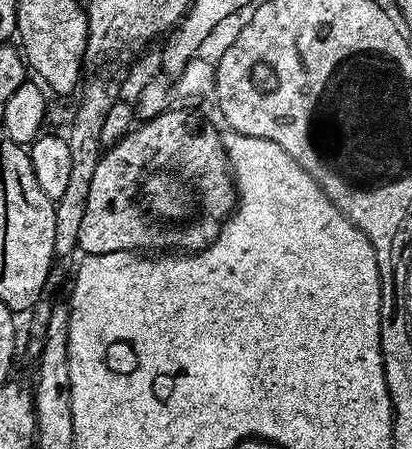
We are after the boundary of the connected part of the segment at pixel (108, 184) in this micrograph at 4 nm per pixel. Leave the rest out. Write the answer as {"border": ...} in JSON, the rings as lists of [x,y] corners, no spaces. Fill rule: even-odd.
{"border":[[[175,106],[160,113],[158,117],[139,123],[135,127],[127,136],[120,137],[111,148],[109,145],[96,162],[96,170],[92,174],[92,187],[88,189],[88,207],[84,209],[84,219],[80,222],[79,249],[88,256],[92,254],[112,254],[113,252],[143,252],[146,254],[193,254],[201,252],[202,249],[208,247],[218,237],[222,229],[222,223],[230,217],[230,213],[234,211],[236,203],[234,182],[226,162],[226,152],[222,149],[222,137],[219,129],[214,129],[204,117],[197,116],[194,112],[181,112]],[[152,178],[160,178],[160,186],[168,186],[170,188],[170,190],[164,192],[166,200],[182,200],[182,208],[180,208],[178,214],[162,214],[162,212],[156,212],[152,208],[152,204],[148,202],[148,194],[146,194],[148,182]]]}

